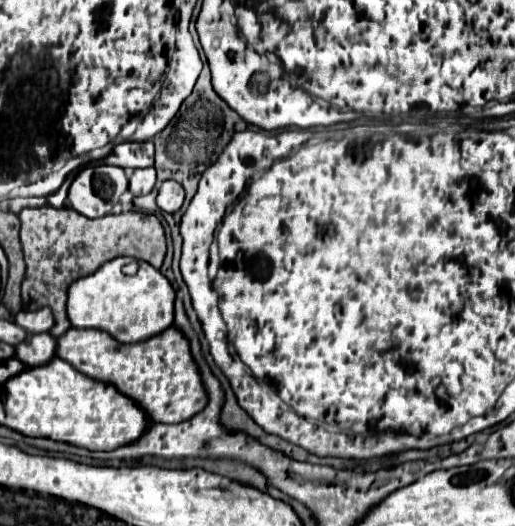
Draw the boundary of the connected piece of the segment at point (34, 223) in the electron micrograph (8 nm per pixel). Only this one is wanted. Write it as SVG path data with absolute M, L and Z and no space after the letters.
M50 205L20 211L20 241L26 259L26 277L22 281L24 309L38 311L50 307L56 319L50 335L62 337L72 325L66 315L68 287L80 277L94 273L106 261L128 255L160 269L166 255L166 233L160 219L152 213L124 211L110 213L100 219L88 219L72 207L54 209Z

